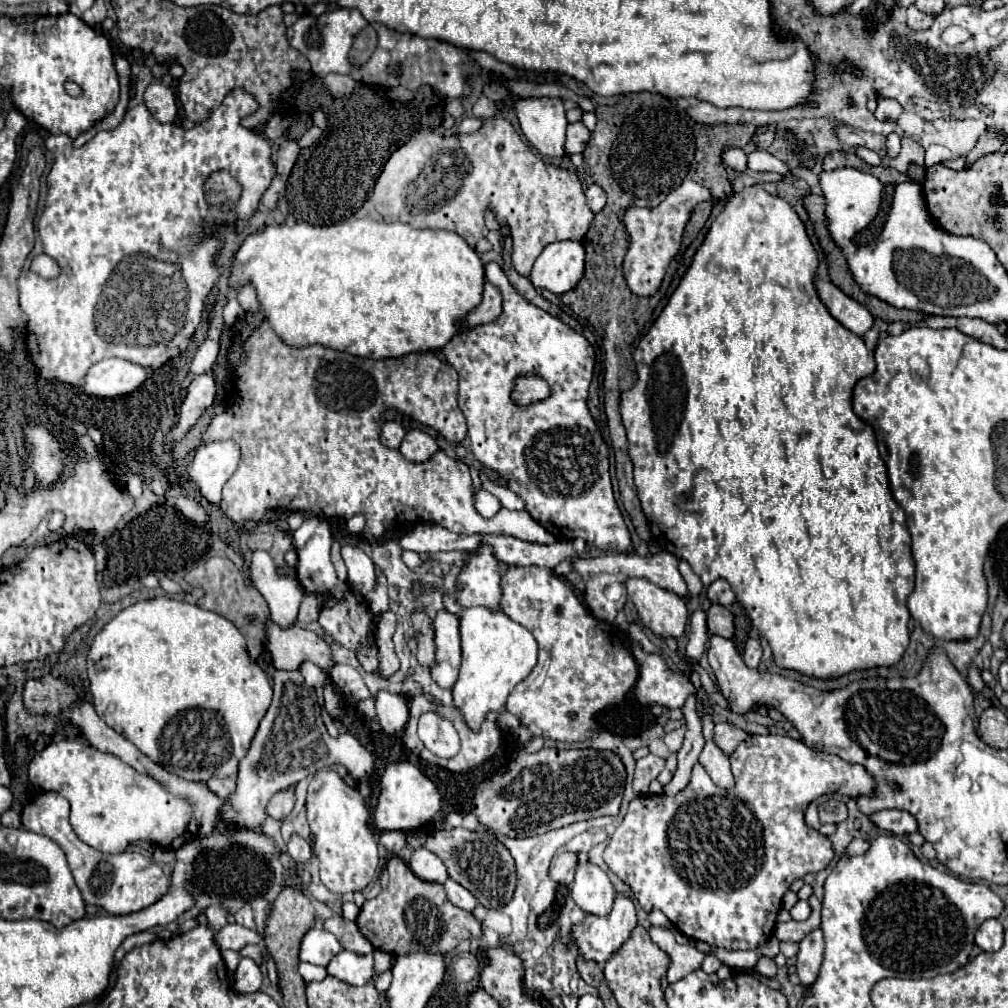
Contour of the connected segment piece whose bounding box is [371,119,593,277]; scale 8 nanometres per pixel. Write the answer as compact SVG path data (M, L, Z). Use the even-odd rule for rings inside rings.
M485 119L483 121L483 127L469 133L469 135L453 135L453 137L441 137L441 135L435 135L431 131L425 131L425 133L417 133L415 137L411 137L411 143L415 145L413 151L393 151L391 153L391 159L387 159L385 167L383 167L383 173L379 175L377 183L375 183L375 189L373 189L373 203L375 203L375 209L383 215L383 219L387 221L401 221L401 223L407 223L415 229L445 229L445 231L453 231L457 235L461 235L471 247L475 247L475 243L485 237L485 211L491 209L495 213L495 219L497 223L501 225L507 225L509 231L511 231L511 239L513 239L513 267L517 269L519 275L525 275L529 277L531 273L531 267L535 263L535 259L539 257L539 253L543 251L543 247L547 243L553 243L553 241L563 241L563 239L573 239L573 241L581 241L587 233L591 219L593 219L593 211L587 207L587 201L585 201L585 193L583 193L583 187L579 177L575 175L575 171L569 171L569 169L563 169L563 167L555 167L555 165L547 165L543 163L543 159L529 149L529 145L517 135L517 131L513 129L513 125L507 121L507 119Z

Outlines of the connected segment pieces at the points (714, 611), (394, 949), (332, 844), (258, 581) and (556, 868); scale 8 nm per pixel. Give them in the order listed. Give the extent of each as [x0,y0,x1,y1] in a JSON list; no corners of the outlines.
[[707,605,735,639],[357,857,481,955],[307,771,379,895],[249,551,303,627],[549,851,579,885]]

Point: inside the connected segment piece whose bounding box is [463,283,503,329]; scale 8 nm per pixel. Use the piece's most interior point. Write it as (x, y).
(490, 308)

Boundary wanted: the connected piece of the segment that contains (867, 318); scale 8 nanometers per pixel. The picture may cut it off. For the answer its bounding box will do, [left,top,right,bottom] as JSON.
[817,281,873,335]

